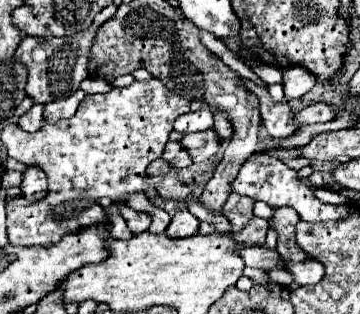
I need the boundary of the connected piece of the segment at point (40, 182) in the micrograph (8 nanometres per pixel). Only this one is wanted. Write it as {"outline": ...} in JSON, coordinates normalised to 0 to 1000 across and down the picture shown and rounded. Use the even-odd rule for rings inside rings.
{"outline":[[[78,532],[67,551],[61,551],[61,621],[83,640],[100,640],[100,634],[117,634],[128,621],[128,557],[117,538],[100,538],[94,532]]]}

